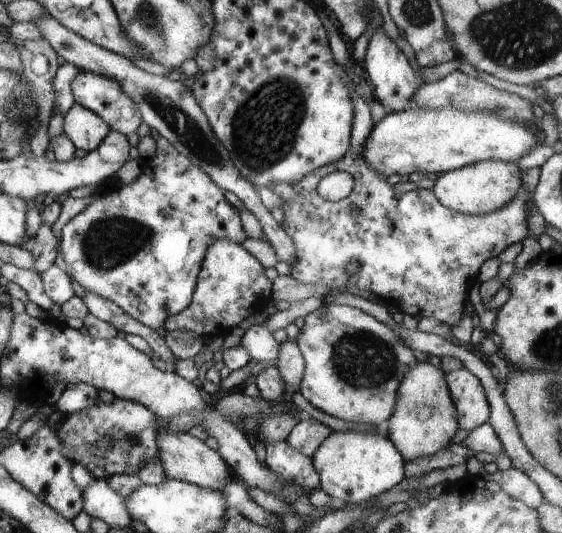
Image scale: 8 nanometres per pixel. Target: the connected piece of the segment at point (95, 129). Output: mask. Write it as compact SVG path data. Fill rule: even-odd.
M79 103L72 105L64 116L63 133L76 149L94 151L111 130L99 115Z

